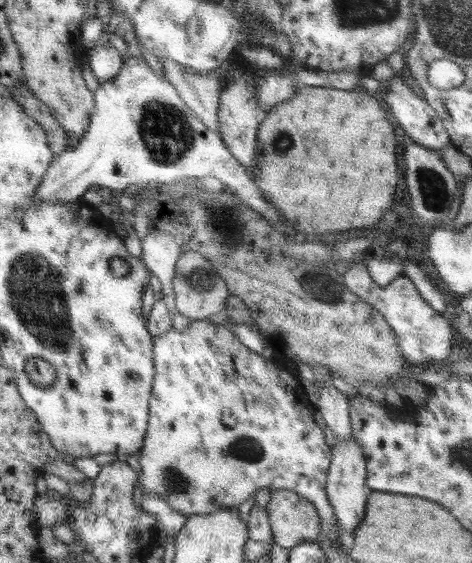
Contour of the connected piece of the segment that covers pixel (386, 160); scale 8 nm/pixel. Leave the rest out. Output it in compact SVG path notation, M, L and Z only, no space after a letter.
M300 85L296 88L296 94L294 97L281 101L269 111L263 114L259 128L257 129L256 143L256 166L258 166L258 175L251 174L252 180L256 186L262 190L264 198L274 204L278 212L282 213L288 223L296 225L298 231L304 231L304 233L334 233L334 231L348 231L348 229L362 229L362 227L342 227L342 225L372 225L376 223L384 209L388 209L392 205L392 195L394 195L394 187L398 181L398 173L396 168L396 135L394 134L394 127L388 120L388 113L384 109L382 103L378 103L376 99L379 99L376 94L368 93L368 91L352 90L340 90L327 87L316 87Z

